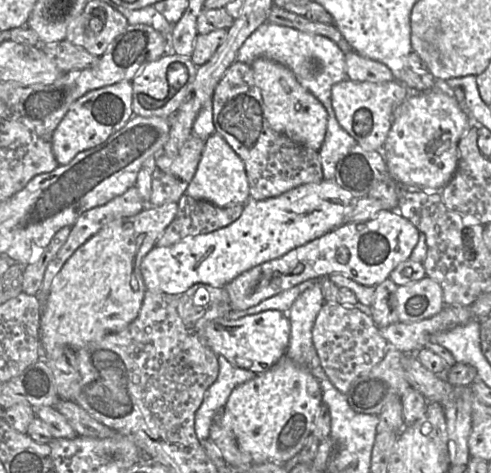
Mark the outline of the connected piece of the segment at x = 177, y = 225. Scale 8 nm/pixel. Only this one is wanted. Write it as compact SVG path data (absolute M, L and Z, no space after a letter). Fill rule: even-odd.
M183 195L177 204L176 216L157 240L156 246L168 246L188 236L216 231L236 221L243 212L242 205L220 207L188 195Z

